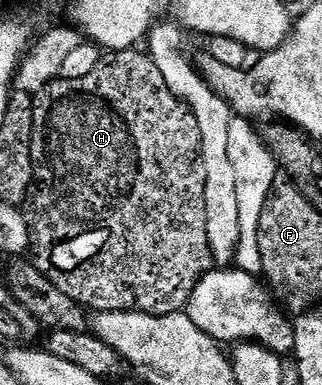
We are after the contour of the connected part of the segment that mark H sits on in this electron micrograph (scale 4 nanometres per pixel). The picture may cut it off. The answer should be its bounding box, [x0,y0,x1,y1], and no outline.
[29,50,213,316]

